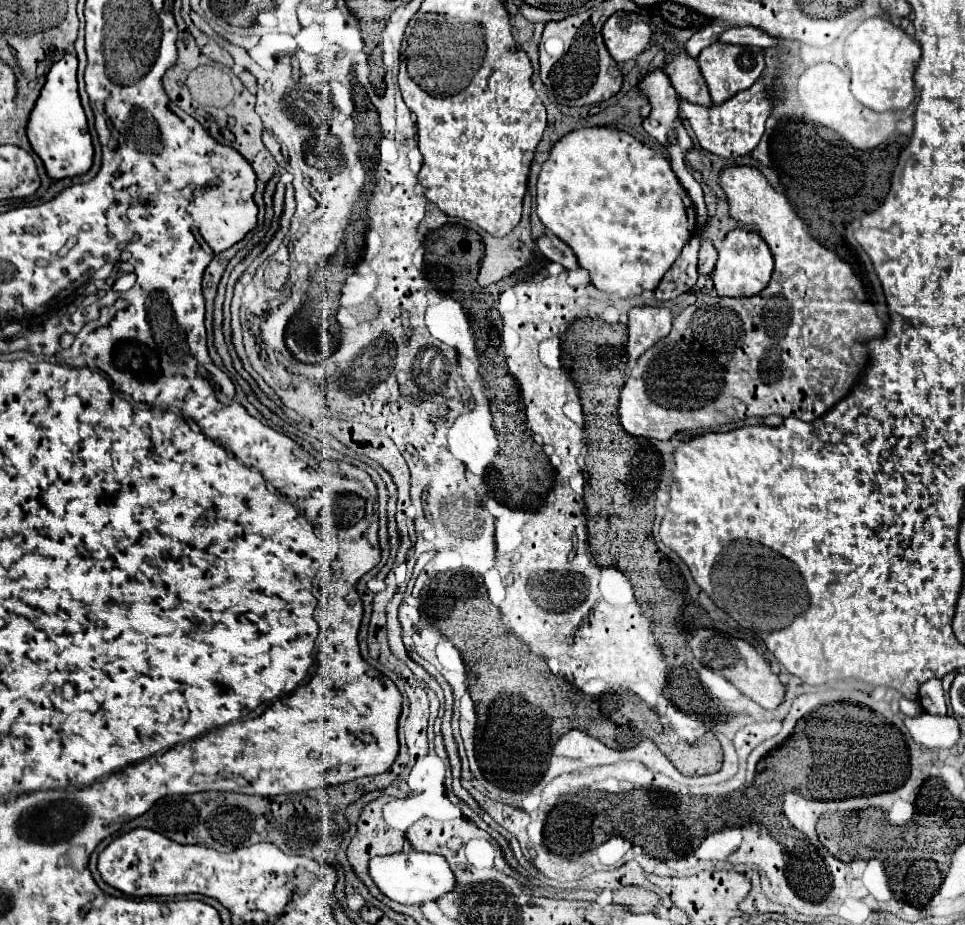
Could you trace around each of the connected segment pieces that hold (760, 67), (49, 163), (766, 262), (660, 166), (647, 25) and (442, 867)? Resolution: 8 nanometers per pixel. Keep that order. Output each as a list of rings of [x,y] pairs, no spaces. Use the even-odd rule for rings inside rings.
[[[714,43],[706,49],[702,49],[702,53],[698,55],[698,65],[700,65],[704,81],[710,89],[712,103],[718,105],[718,103],[724,103],[726,99],[730,99],[734,93],[752,87],[754,75],[760,75],[764,71],[764,57],[762,57],[762,51],[754,51],[754,47]]]
[[[66,51],[64,57],[52,65],[46,85],[42,87],[42,93],[30,113],[28,121],[28,139],[34,149],[34,153],[44,161],[44,167],[52,179],[64,179],[82,175],[92,167],[92,139],[88,133],[88,123],[84,109],[80,105],[78,97],[78,85],[76,85],[76,69],[78,59],[74,53]]]
[[[734,229],[722,241],[714,269],[714,289],[720,297],[752,297],[766,289],[772,275],[772,255],[758,233]]]
[[[580,127],[556,143],[538,175],[538,217],[546,229],[572,247],[580,267],[590,271],[590,279],[598,289],[620,297],[654,291],[696,231],[694,205],[668,159],[658,157],[630,133],[614,127]]]
[[[634,11],[614,13],[602,29],[604,43],[616,63],[636,59],[650,43],[652,33],[654,29],[650,19]]]
[[[396,853],[388,857],[374,857],[370,861],[370,875],[374,883],[390,899],[406,905],[420,905],[426,901],[436,901],[438,897],[450,893],[456,887],[456,877],[448,861],[438,853]]]

